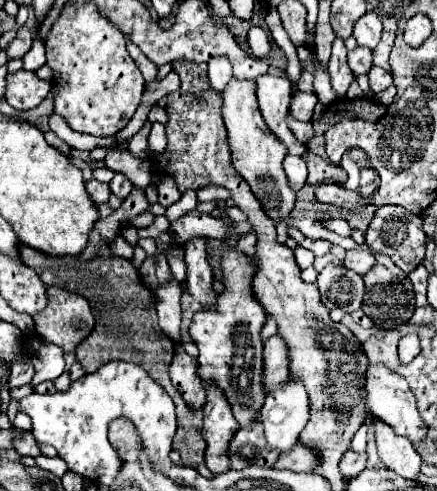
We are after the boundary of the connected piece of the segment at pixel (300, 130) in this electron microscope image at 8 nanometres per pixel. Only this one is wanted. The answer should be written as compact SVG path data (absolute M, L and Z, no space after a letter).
M288 113L287 123L290 125L290 129L294 131L294 135L296 135L302 143L306 143L306 141L312 137L312 123L310 123L310 121L308 121L308 123L296 121L296 119L292 119L292 116Z

